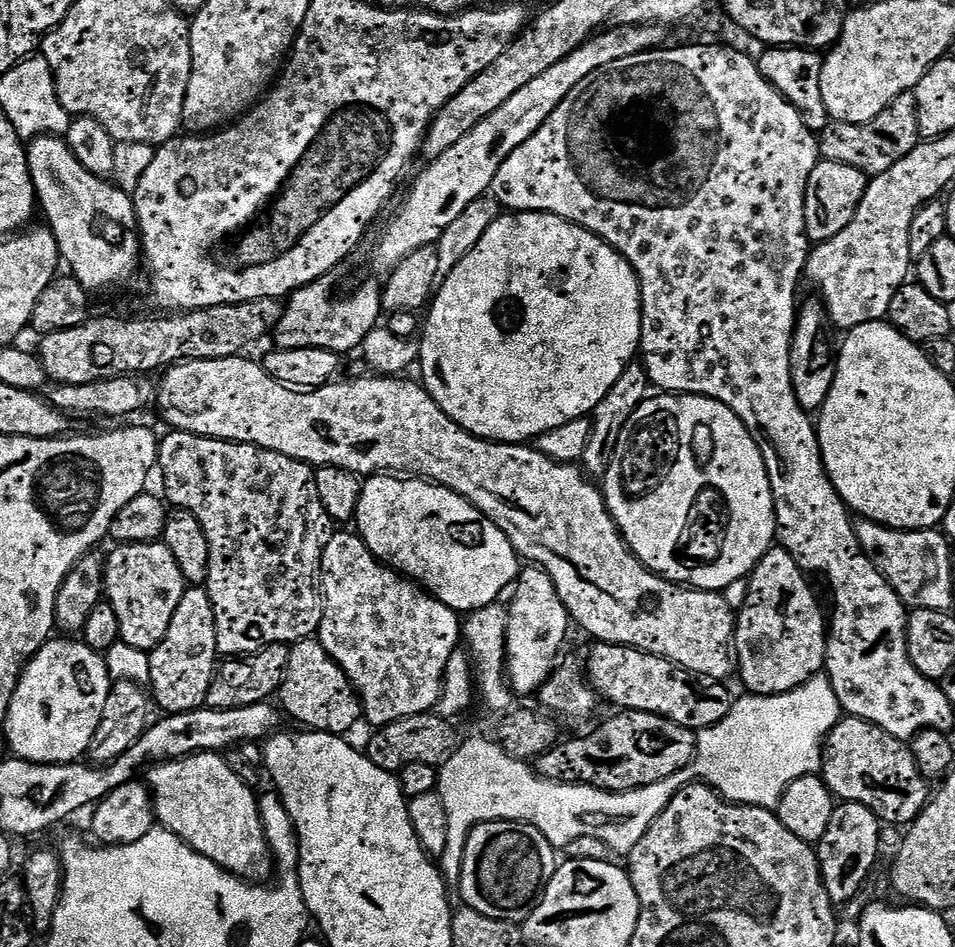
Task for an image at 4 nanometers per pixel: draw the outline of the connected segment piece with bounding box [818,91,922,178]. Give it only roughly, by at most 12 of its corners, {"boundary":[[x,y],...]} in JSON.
{"boundary":[[916,94],[819,133],[823,159],[871,178],[921,139]]}

